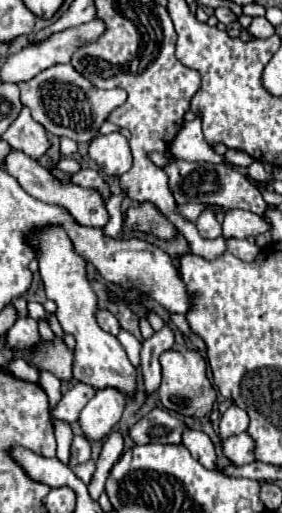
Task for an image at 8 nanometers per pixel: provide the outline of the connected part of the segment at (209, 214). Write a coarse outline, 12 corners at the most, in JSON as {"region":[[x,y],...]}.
{"region":[[212,210],[196,220],[198,234],[206,240],[222,236],[222,226]]}

